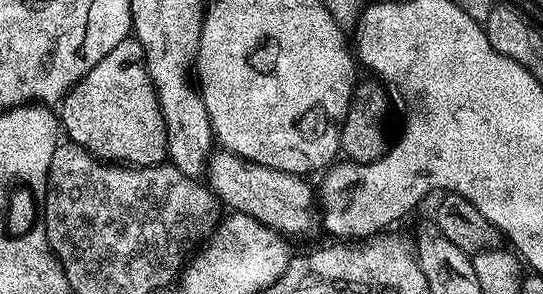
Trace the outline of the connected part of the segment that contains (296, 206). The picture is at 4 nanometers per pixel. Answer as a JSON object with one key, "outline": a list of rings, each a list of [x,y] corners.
{"outline":[[[219,148],[210,155],[205,178],[216,199],[222,205],[224,202],[228,211],[253,216],[270,230],[277,230],[284,236],[299,234],[311,226],[313,186],[307,183],[310,181],[306,177],[250,162],[231,150]]]}

